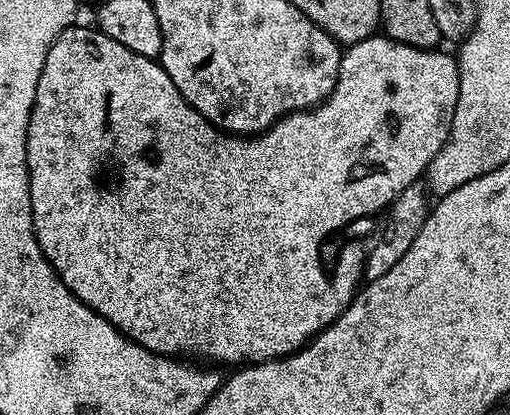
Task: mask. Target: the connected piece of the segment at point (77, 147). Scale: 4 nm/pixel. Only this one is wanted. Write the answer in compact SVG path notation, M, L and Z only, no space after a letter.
M74 24L57 37L55 44L51 44L39 84L35 88L35 104L31 108L25 137L33 231L45 259L53 265L53 271L80 302L107 319L129 341L137 342L156 354L166 354L169 358L206 358L209 364L226 362L233 366L229 368L237 368L242 364L285 358L308 346L353 303L365 272L366 247L361 247L357 242L347 243L338 252L333 271L328 274L321 259L321 245L332 236L333 230L343 229L348 222L365 218L368 214L377 214L382 209L381 214L392 206L408 185L416 183L429 169L431 160L435 160L439 148L443 148L451 132L455 104L459 104L456 57L452 53L444 54L441 48L420 50L384 36L356 42L342 53L337 83L324 102L312 110L288 114L256 136L238 136L224 133L210 124L181 95L179 88L171 84L171 76L167 76L160 61L139 56L139 52L123 48L119 40L111 40L111 36L102 30L89 26Z

